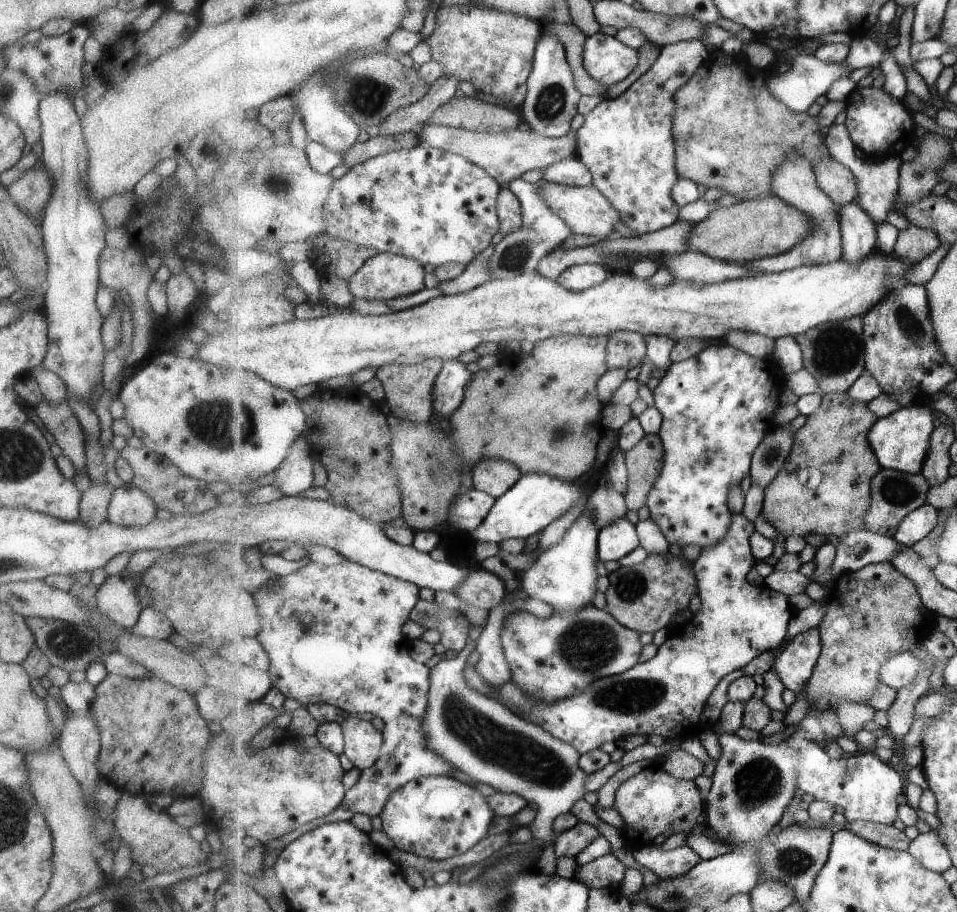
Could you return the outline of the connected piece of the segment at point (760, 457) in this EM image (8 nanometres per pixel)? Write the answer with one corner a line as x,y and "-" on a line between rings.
797,415
789,428
777,426
757,447
752,458
750,470
751,482
761,485
764,489
781,472
787,462
794,445
795,433
807,422
808,416

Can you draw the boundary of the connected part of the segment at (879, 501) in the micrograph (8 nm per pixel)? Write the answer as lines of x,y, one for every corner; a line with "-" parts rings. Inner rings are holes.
882,468
872,482
872,508
866,516
866,528
893,537
900,522
903,522
910,512
927,504
930,488
931,484
922,472
911,474

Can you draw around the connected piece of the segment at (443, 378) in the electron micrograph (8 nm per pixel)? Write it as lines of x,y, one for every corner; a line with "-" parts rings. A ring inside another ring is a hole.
454,360
446,362
432,392
435,416
450,418
464,401
465,387
472,378
472,373
463,363

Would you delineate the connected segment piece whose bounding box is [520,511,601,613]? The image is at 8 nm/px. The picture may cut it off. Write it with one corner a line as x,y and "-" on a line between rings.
592,511
583,512
572,524
563,540
538,556
537,561
522,574
521,587
529,596
551,604
555,613
574,613
577,609
593,605
598,590
597,560
600,528

